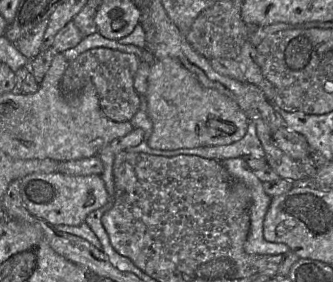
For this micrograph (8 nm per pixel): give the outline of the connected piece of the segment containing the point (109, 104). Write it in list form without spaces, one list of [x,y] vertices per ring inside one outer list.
[[[105,47],[91,48],[69,61],[60,88],[64,94],[70,95],[79,92],[87,83],[93,83],[103,114],[115,122],[129,122],[140,106],[139,95],[134,88],[139,61],[135,54]]]

